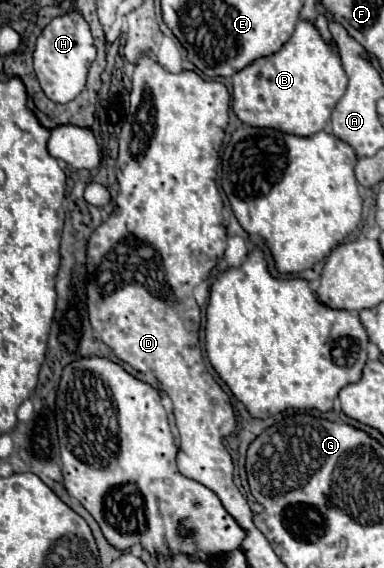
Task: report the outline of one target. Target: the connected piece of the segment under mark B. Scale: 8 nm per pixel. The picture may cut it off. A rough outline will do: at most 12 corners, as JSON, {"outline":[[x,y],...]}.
{"outline":[[298,21],[232,77],[250,127],[316,135],[346,91],[340,55]]}

